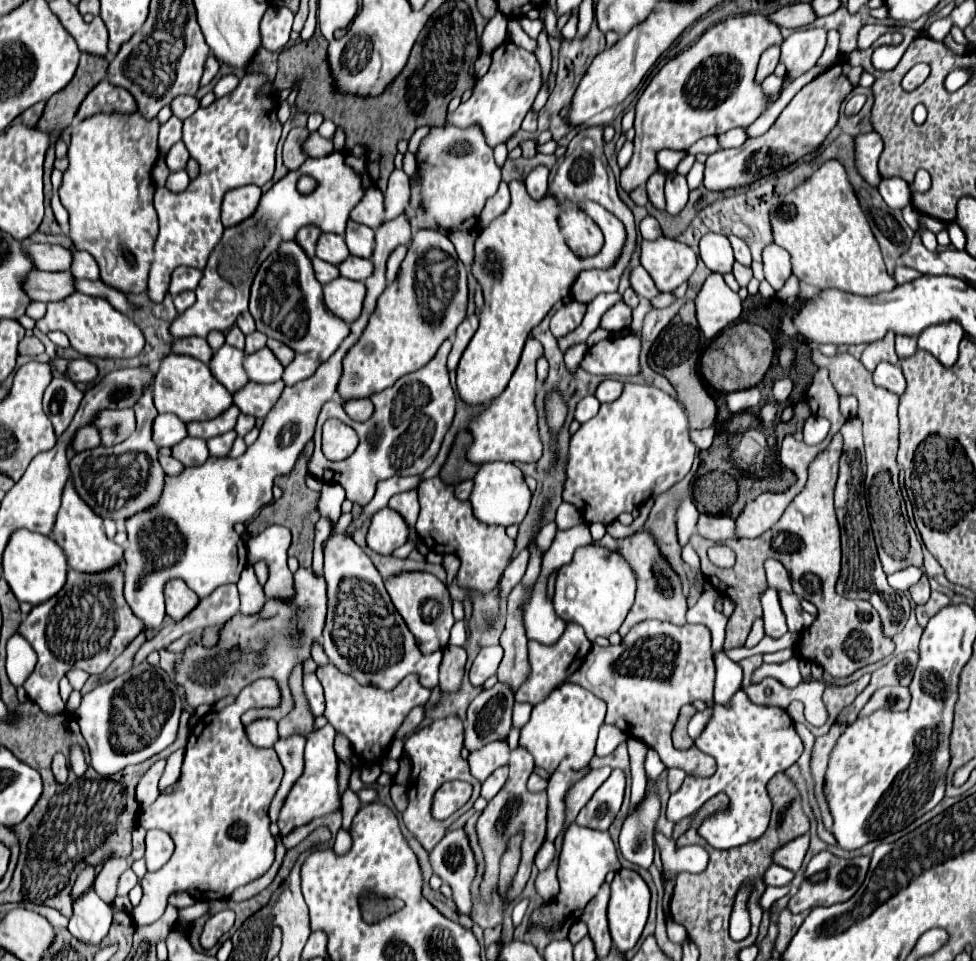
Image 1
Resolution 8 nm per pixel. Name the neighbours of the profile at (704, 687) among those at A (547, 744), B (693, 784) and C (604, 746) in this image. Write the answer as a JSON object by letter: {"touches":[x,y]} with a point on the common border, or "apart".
{"A":{"touches":[592,693]},"B":{"touches":[698,774]},"C":{"touches":[617,727]}}

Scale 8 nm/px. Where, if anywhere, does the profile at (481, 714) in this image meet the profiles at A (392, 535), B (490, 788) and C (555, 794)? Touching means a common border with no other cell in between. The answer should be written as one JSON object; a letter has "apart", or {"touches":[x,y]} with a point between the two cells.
{"A":"apart","B":"apart","C":"apart"}

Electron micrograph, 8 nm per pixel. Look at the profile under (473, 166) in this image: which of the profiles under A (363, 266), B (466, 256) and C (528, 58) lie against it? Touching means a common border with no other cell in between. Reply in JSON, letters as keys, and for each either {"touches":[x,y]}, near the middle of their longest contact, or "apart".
{"A":"apart","B":{"touches":[462,230]},"C":{"touches":[469,127]}}

